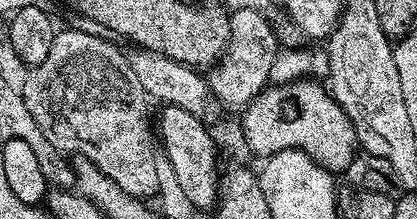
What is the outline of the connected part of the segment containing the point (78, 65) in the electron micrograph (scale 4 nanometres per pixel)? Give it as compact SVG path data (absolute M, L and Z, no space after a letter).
M60 29L43 62L32 65L27 72L27 79L21 85L25 104L41 132L58 143L64 155L76 154L87 158L97 169L105 172L105 176L109 176L117 188L125 188L125 192L135 198L147 200L150 194L151 197L158 195L155 163L157 142L153 137L152 123L151 126L147 123L149 97L133 74L126 53L122 54L113 43L87 30Z

